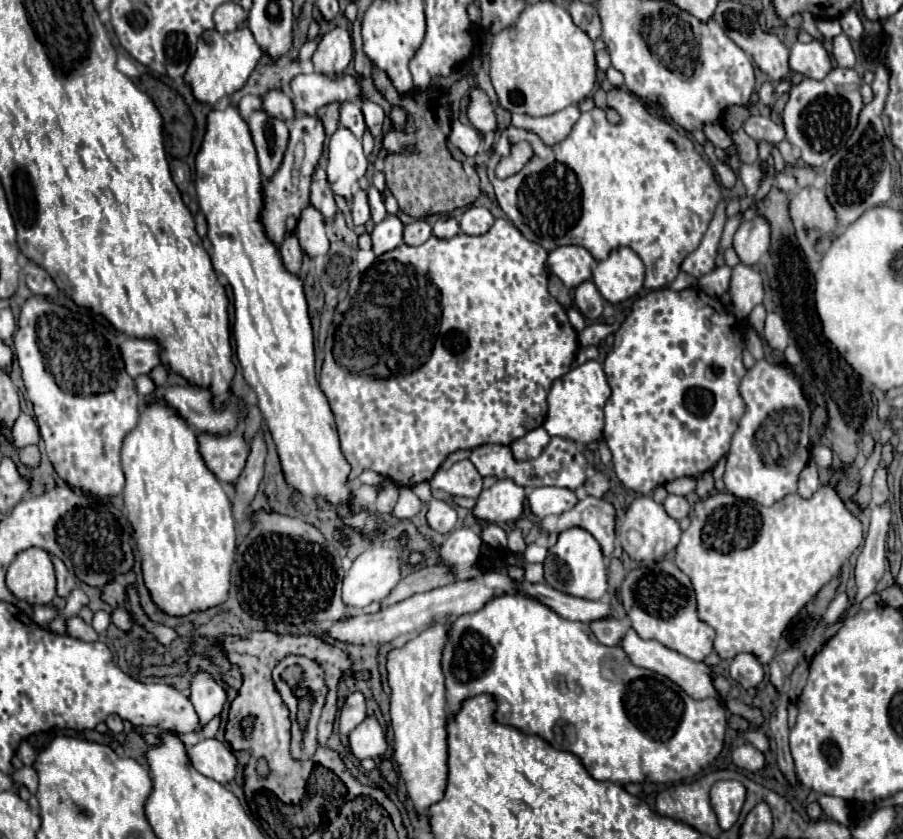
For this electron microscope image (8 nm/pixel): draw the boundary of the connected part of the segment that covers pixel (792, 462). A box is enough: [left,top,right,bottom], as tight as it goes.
[724,361,810,505]

